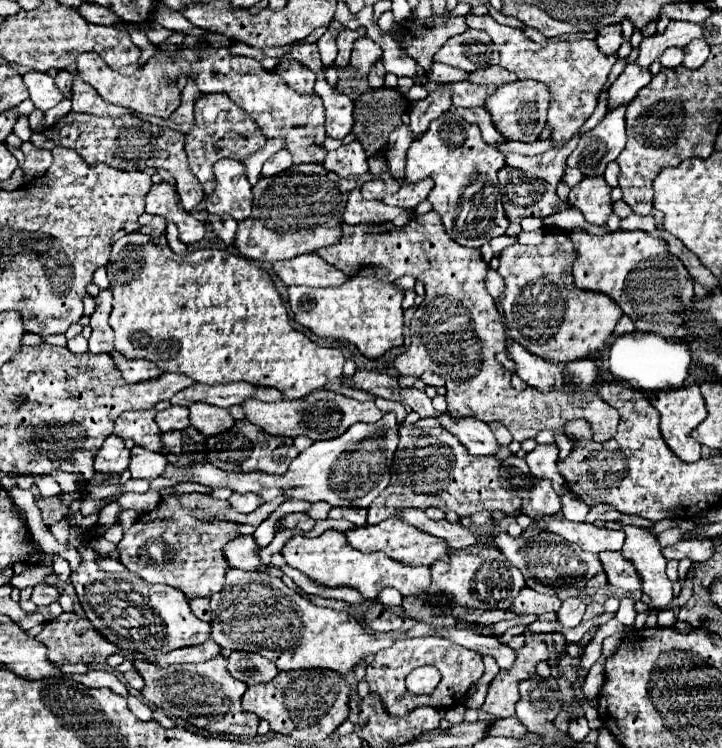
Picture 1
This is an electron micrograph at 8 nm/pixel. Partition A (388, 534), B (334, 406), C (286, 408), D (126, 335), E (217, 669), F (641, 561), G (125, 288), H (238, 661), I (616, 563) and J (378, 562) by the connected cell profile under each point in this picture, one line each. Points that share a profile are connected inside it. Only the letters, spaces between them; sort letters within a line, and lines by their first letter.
A
B C
D G
E
F
H
I
J

